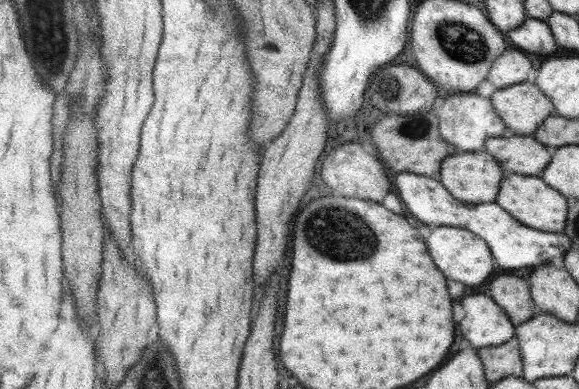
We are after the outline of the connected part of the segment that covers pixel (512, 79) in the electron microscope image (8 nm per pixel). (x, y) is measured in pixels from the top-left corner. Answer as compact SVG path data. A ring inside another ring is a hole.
M506 48L495 58L486 75L486 81L497 89L518 85L526 81L526 74L532 68L528 58L518 48Z

